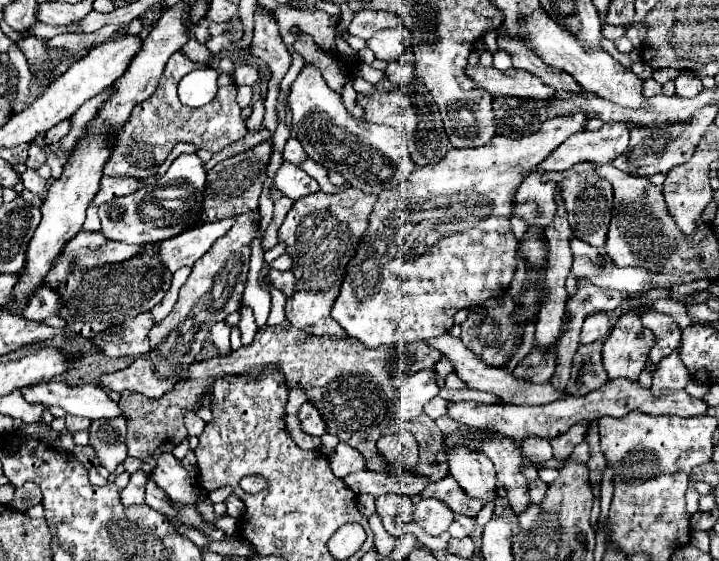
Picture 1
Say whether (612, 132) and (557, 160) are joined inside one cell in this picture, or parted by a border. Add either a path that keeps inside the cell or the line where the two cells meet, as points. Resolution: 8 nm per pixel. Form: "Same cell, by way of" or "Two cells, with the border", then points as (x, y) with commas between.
Same cell, by way of (592, 138)

